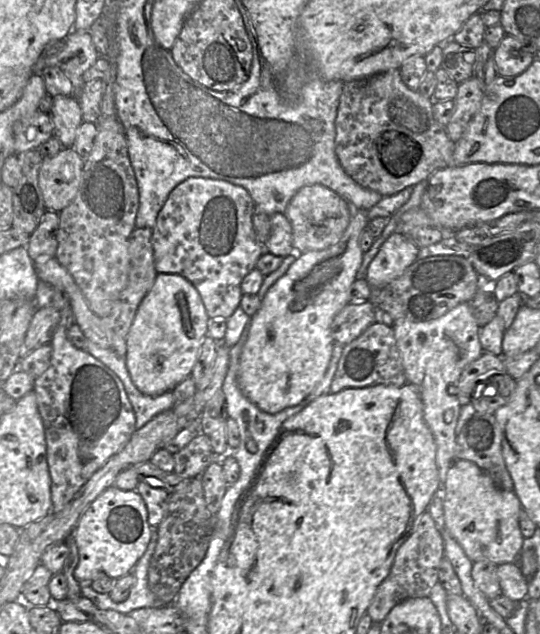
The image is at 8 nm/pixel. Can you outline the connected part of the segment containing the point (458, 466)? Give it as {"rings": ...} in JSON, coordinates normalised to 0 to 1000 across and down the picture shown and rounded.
{"rings":[[[843,726],[833,735],[826,759],[817,768],[826,838],[852,858],[874,886],[906,883],[919,891],[957,886],[970,847],[963,838],[963,789],[952,774],[924,770],[913,756],[869,726]]]}

